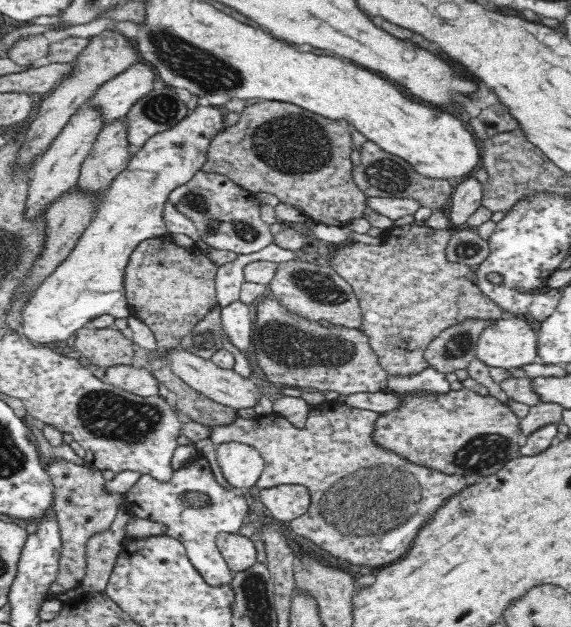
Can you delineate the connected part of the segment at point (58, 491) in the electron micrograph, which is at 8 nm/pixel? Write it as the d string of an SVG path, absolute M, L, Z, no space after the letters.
M59 460L47 464L45 467L51 484L54 486L52 502L60 525L62 548L58 560L58 572L46 592L51 596L45 597L44 600L52 599L52 596L55 597L81 586L87 569L86 543L91 536L105 533L111 527L118 509L125 500L124 493L107 490L107 481L103 472L92 468L91 465L77 466L66 460Z

